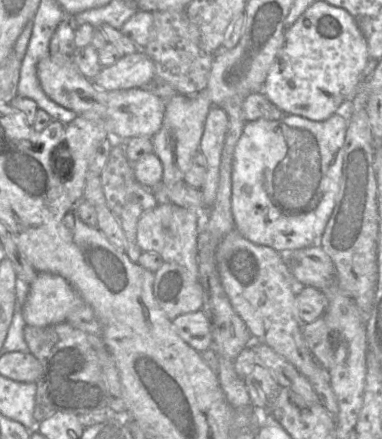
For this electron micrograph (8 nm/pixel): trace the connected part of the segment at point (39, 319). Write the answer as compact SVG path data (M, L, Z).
M39 273L29 284L22 315L26 326L49 327L65 323L68 315L83 304L83 299L64 278Z

